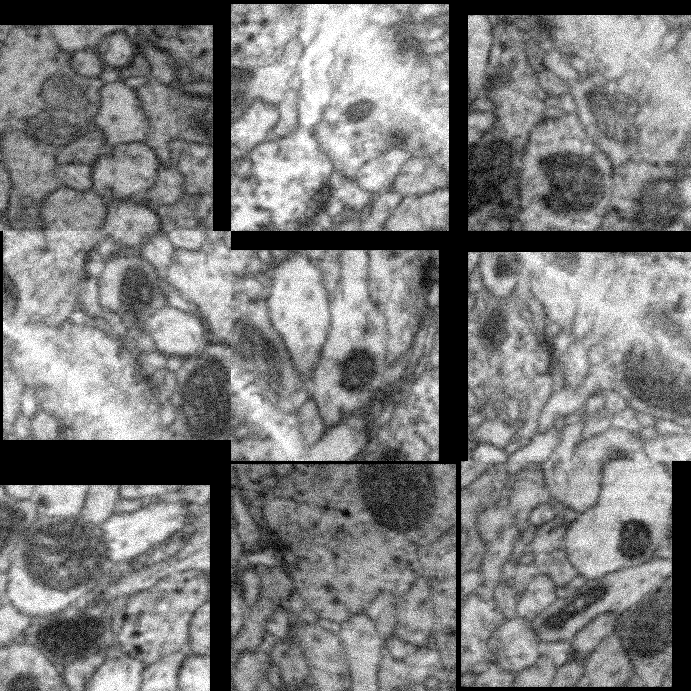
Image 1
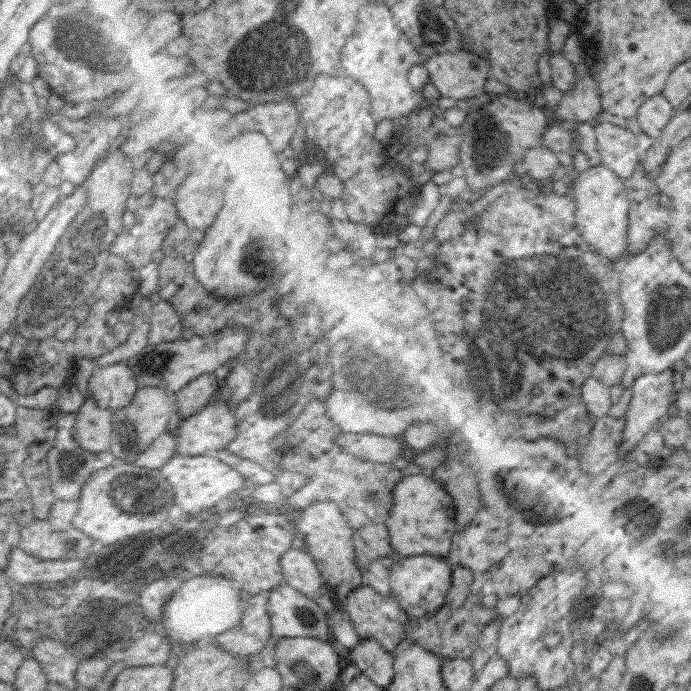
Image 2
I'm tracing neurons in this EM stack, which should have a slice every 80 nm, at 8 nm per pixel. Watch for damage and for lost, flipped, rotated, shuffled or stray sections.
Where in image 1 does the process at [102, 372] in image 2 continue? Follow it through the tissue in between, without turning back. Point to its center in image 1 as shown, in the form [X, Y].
[513, 643]

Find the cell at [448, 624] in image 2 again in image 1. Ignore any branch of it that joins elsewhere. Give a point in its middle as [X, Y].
[179, 222]

